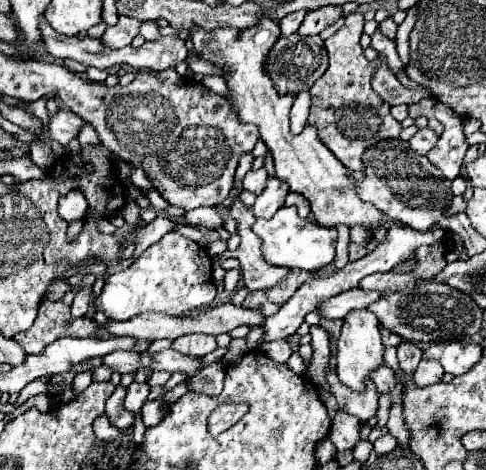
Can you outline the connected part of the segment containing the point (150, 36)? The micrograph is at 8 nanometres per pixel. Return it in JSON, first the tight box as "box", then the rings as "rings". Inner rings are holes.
{"box":[140,21,160,41],"rings":[[[142,21],[140,25],[140,35],[146,39],[146,41],[156,41],[160,37],[160,27],[156,21]]]}

